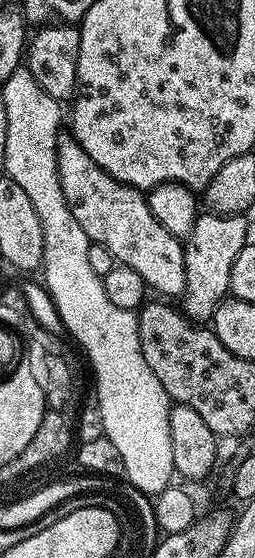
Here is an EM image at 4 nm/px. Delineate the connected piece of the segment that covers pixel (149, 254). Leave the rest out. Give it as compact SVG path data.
M73 135L58 138L58 174L60 187L64 187L64 199L68 199L68 211L72 211L76 223L84 227L84 235L88 235L90 242L108 247L115 262L132 267L153 292L155 289L163 293L166 299L181 298L186 290L183 242L160 227L148 207L146 193L105 173Z

